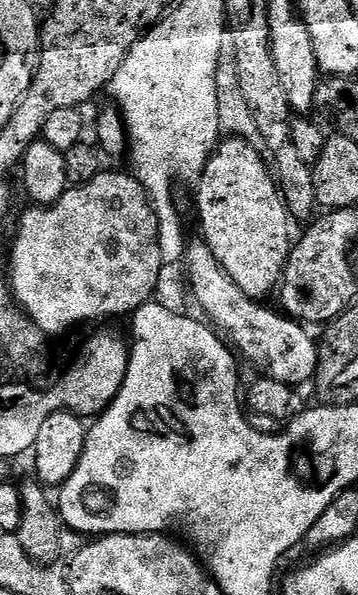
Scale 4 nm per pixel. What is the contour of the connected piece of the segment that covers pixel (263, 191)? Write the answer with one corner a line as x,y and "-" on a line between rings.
227,138
216,148
209,158
203,175
197,181
199,193
195,196
195,204
199,207
199,224
203,227
202,239
206,241
213,257
216,258
225,274
245,290
247,296
262,301
278,289
287,258
291,255
293,235
287,225
289,213
283,197
279,194
279,185
269,167
268,161
263,160
240,138

